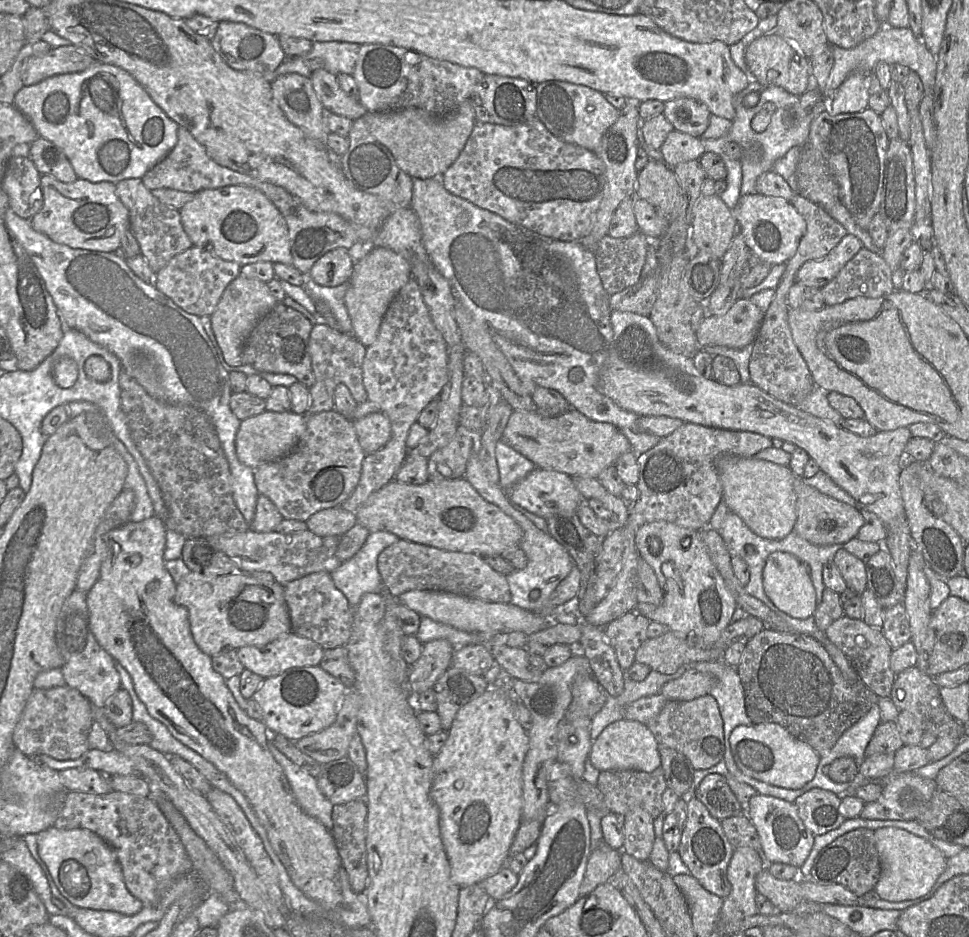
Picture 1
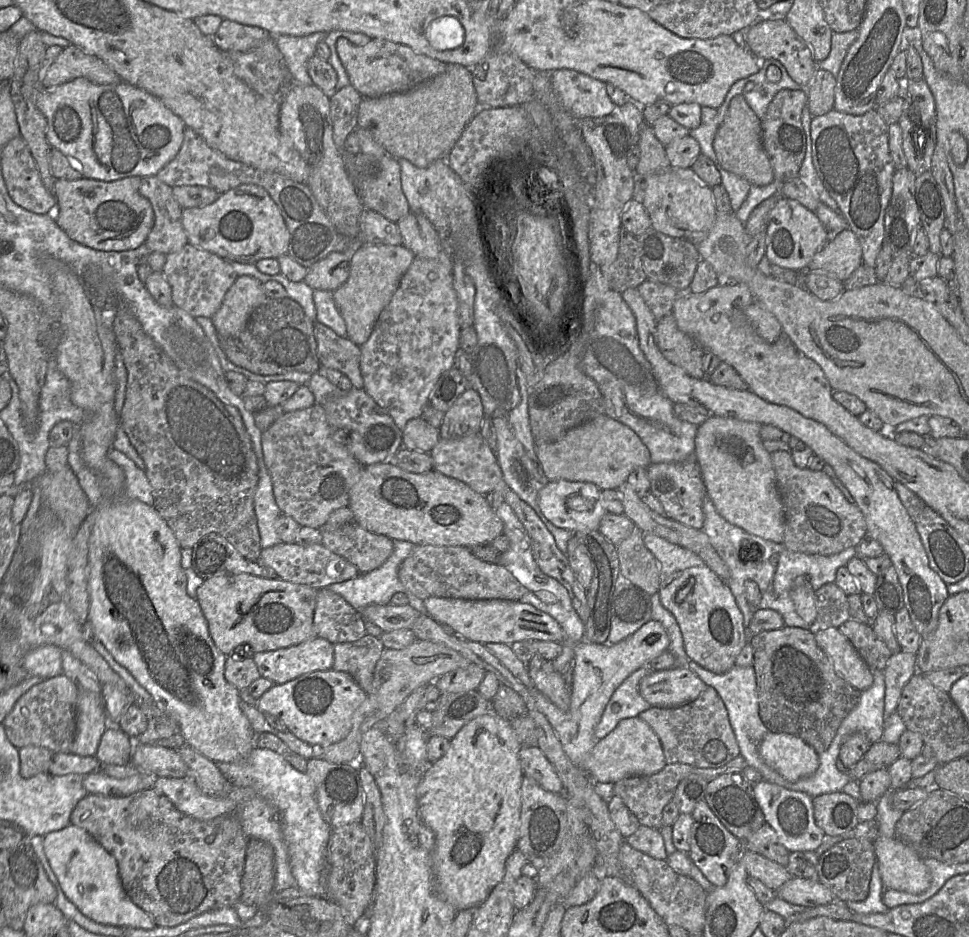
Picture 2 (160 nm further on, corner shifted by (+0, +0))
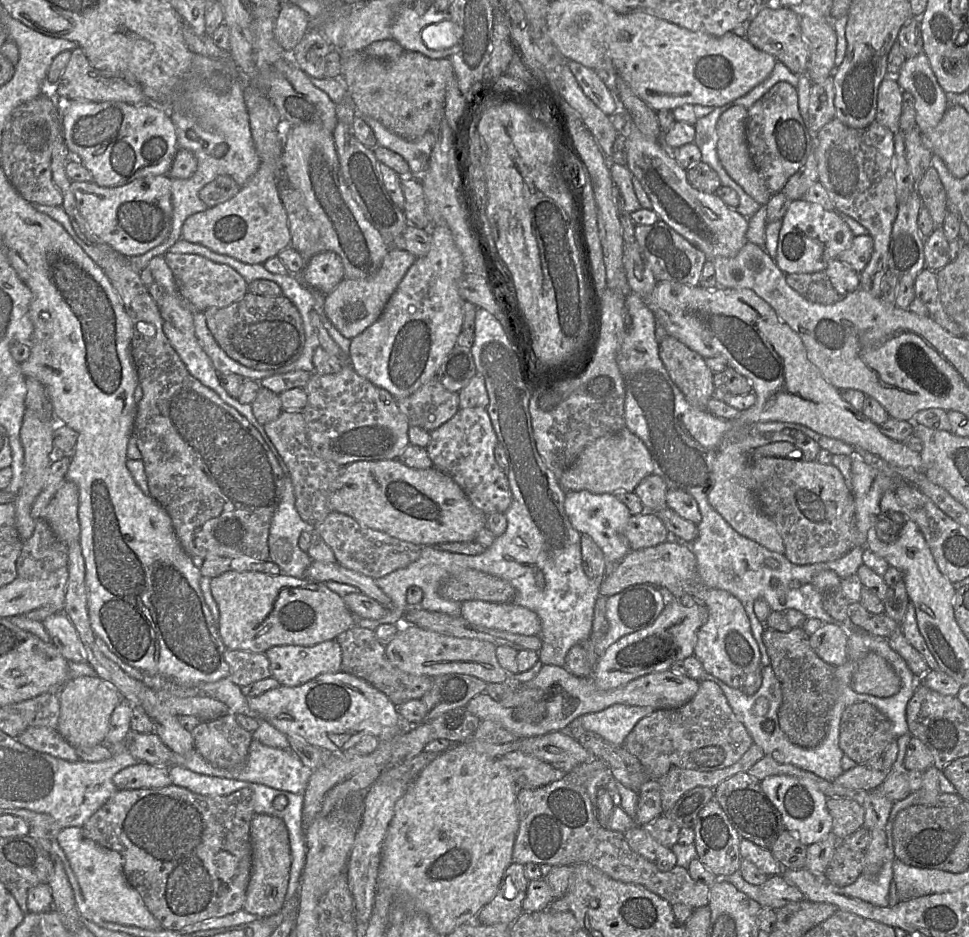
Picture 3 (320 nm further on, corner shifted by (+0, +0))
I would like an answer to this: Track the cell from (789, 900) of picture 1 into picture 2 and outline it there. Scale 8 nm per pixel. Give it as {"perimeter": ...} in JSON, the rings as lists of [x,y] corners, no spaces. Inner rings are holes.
{"perimeter":[[[745,849],[742,850],[738,862],[744,864],[749,877],[760,880],[773,891],[792,877],[782,865]]]}

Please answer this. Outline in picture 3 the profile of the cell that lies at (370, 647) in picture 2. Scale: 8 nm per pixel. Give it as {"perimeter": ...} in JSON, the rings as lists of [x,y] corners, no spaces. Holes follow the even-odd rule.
{"perimeter":[[[355,624],[347,631],[339,634],[335,640],[342,651],[340,671],[368,682],[382,692],[396,707],[409,700],[421,700],[433,684],[433,679],[428,676],[408,674],[395,667],[386,656],[386,646],[378,642],[374,631],[370,629]]]}

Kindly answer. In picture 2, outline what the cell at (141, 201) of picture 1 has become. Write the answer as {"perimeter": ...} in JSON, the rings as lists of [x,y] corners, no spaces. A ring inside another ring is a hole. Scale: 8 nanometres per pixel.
{"perimeter":[[[156,176],[142,177],[139,193],[150,201],[154,212],[153,226],[143,244],[148,251],[167,255],[188,244],[182,226],[182,207],[174,197],[172,187]]]}

